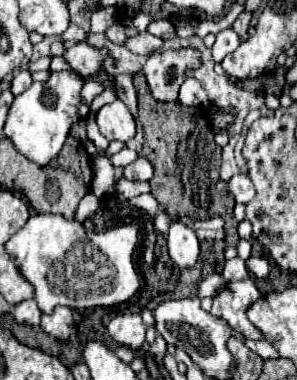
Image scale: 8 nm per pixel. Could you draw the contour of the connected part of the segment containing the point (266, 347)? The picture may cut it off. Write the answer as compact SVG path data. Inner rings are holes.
M245 339L245 343L247 343L247 347L249 347L251 351L255 351L257 355L261 355L263 359L275 359L275 357L279 357L279 353L275 351L275 347L273 347L269 341L265 341L265 339L261 339L261 341Z

